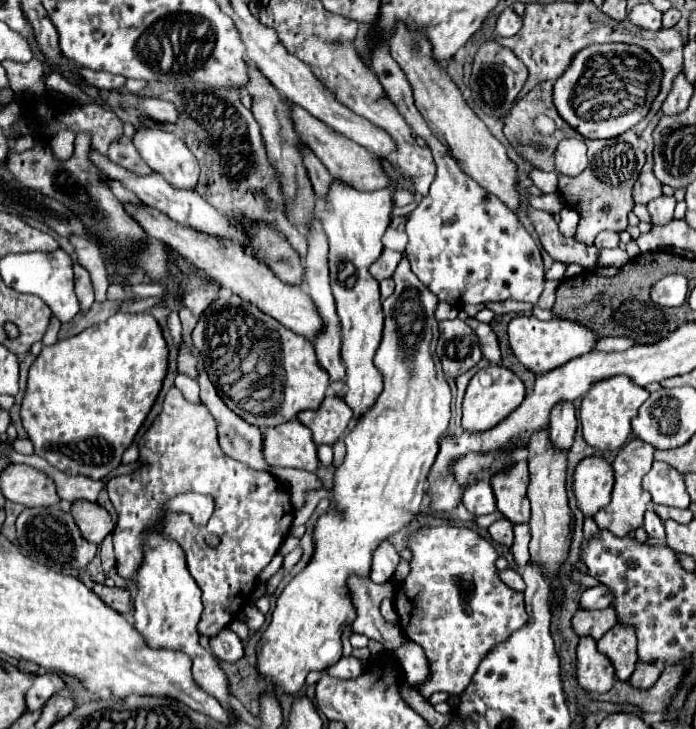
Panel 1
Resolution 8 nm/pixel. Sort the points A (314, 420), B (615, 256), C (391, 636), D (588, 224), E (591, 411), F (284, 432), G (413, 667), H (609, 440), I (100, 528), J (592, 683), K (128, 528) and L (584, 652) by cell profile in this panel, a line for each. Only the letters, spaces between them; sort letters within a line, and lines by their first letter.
A
B
C
D
E H
F
G
I
J L
K

